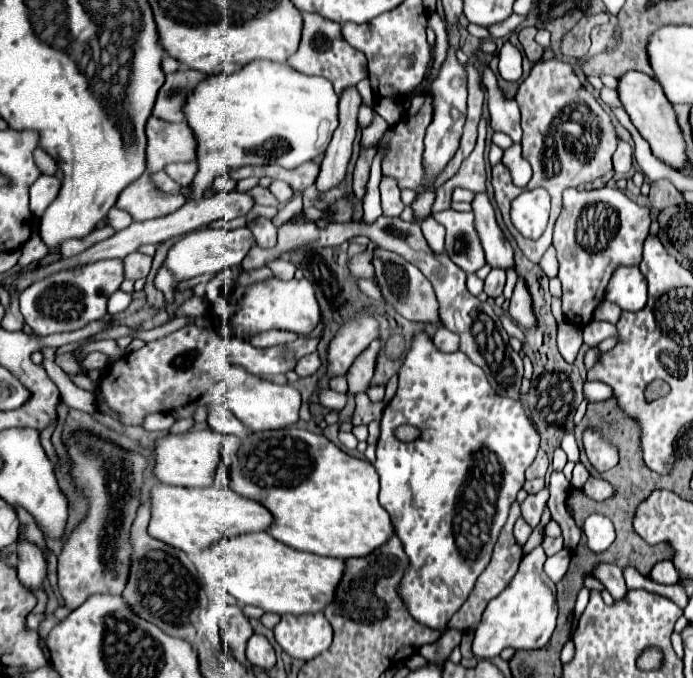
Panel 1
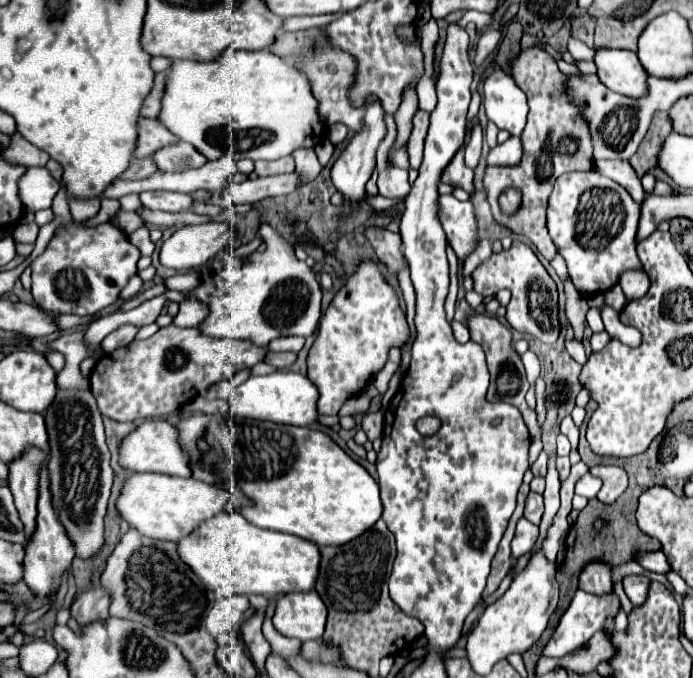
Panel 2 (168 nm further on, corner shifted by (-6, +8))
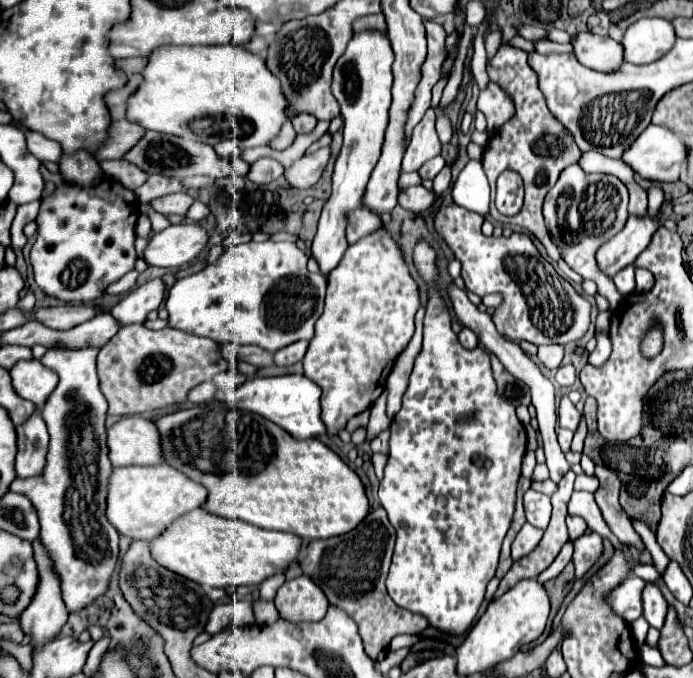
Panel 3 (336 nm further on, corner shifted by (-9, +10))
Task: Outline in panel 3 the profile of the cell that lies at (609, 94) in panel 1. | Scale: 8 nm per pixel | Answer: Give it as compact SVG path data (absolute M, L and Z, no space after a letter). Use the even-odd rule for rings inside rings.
M534 40L534 48L540 54L548 54L548 52L570 52L573 53L573 48L570 44L556 44L550 40Z

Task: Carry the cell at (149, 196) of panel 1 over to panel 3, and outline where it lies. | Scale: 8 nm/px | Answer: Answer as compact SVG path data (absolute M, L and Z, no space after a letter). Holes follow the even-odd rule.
M176 192L176 194L168 194L168 196L162 196L162 198L156 198L152 200L152 206L156 212L160 214L186 214L188 208L192 206L194 198L186 192Z

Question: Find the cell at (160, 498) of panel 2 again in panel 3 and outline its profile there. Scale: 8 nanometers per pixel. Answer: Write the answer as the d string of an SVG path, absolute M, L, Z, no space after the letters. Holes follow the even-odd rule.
M168 464L114 468L106 494L106 518L120 534L132 540L152 540L162 534L174 518L200 508L204 500L204 486L182 476L182 472L174 472Z

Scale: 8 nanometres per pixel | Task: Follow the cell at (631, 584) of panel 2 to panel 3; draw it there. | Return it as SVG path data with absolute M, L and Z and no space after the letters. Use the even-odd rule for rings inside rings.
M648 584L644 588L644 618L652 628L660 630L666 620L666 612L668 612L668 602L664 600L660 588L654 584Z

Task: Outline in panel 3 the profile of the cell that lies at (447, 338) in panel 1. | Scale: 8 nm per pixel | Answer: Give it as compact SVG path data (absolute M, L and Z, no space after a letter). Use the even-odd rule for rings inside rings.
M462 328L462 332L458 334L458 340L468 350L472 350L472 348L478 346L478 336L474 336L474 332L470 332L470 328Z

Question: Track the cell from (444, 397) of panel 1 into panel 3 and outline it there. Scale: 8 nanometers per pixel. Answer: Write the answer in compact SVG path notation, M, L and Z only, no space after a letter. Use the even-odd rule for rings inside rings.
M426 242L416 244L414 262L432 290L424 318L422 352L414 362L402 408L390 426L390 456L378 490L380 504L398 532L386 588L400 608L426 616L428 624L442 632L462 634L476 618L486 584L496 572L502 540L510 528L520 464L526 452L526 430L516 418L514 406L496 394L490 354L480 346L474 350L462 348L452 332L448 308L434 290L438 278L436 254Z

